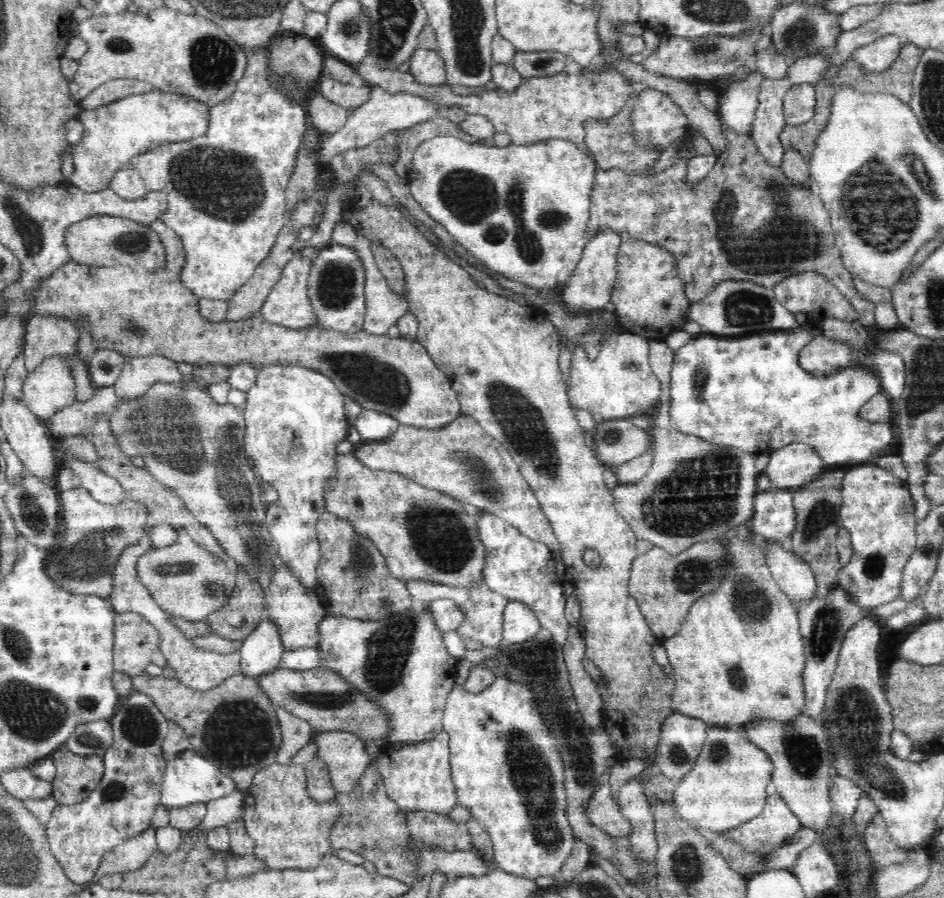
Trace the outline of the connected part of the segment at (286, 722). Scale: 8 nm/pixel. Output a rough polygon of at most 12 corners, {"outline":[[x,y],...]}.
{"outline":[[276,708],[282,746],[277,762],[286,765],[317,734],[312,725]]}

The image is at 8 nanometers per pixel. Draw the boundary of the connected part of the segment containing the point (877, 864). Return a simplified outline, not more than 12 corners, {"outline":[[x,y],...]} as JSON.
{"outline":[[873,816],[862,835],[872,868],[908,859],[884,817]]}

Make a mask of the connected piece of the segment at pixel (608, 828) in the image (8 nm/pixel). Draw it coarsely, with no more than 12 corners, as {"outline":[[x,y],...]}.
{"outline":[[605,782],[585,804],[589,821],[610,836],[632,827]]}

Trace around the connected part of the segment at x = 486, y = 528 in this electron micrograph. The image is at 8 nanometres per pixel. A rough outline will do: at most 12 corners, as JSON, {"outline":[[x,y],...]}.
{"outline":[[475,518],[484,582],[563,645],[572,628],[550,548]]}

